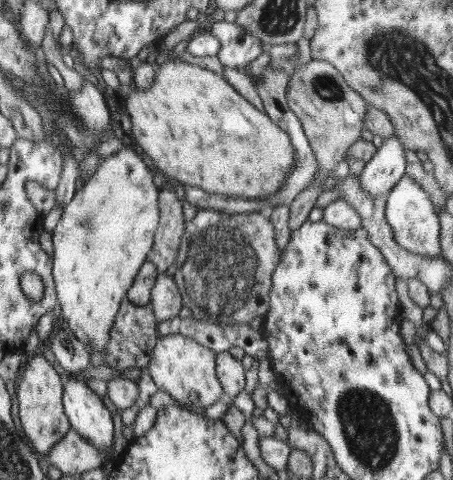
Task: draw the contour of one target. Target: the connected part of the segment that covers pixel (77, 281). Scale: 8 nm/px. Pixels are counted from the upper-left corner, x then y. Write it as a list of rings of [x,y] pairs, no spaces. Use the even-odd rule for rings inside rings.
[[[121,149],[102,160],[98,168],[87,177],[86,183],[84,183],[82,188],[75,191],[72,200],[65,206],[60,220],[51,232],[54,246],[54,256],[52,258],[55,259],[55,268],[52,269],[52,274],[55,275],[56,294],[58,294],[60,308],[62,309],[64,319],[67,320],[69,327],[76,337],[86,342],[84,346],[89,345],[91,347],[88,353],[91,354],[90,364],[94,366],[106,364],[106,360],[104,360],[104,355],[106,355],[104,354],[104,349],[108,345],[110,332],[112,332],[112,326],[115,324],[116,313],[119,312],[120,305],[126,300],[128,289],[132,288],[132,285],[135,284],[135,278],[138,276],[140,269],[143,268],[146,262],[146,256],[149,256],[151,253],[152,240],[154,240],[156,228],[158,228],[158,190],[156,190],[156,184],[152,182],[152,174],[146,168],[146,164],[142,162],[142,158],[138,158],[136,152]]]

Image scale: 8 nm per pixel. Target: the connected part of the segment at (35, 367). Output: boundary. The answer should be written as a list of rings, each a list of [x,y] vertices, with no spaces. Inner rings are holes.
[[[39,352],[23,363],[21,371],[22,380],[16,393],[21,424],[35,452],[43,458],[71,430],[71,421],[66,418],[65,410],[62,410],[62,378]]]

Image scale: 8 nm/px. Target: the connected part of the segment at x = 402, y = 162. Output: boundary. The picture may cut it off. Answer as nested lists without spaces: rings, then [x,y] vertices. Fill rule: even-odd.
[[[393,135],[383,140],[360,174],[360,186],[370,196],[388,195],[406,172],[406,149]]]

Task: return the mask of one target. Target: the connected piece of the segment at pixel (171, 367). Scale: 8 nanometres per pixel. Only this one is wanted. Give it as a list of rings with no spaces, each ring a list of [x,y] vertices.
[[[180,331],[159,337],[152,351],[150,364],[146,368],[149,369],[157,388],[170,394],[181,406],[206,408],[216,404],[222,396],[222,388],[214,372],[214,358],[218,357],[214,356],[212,350]]]

